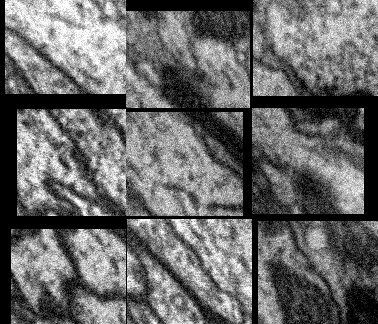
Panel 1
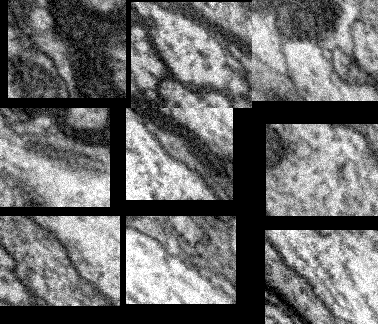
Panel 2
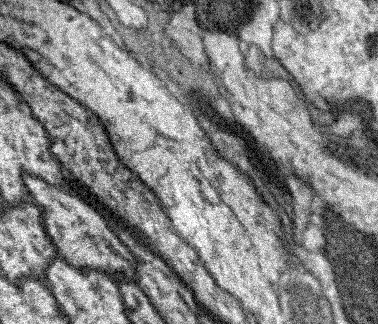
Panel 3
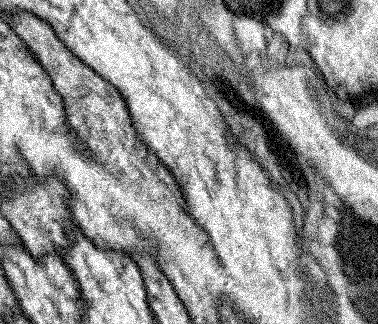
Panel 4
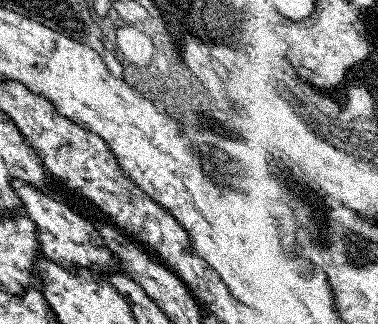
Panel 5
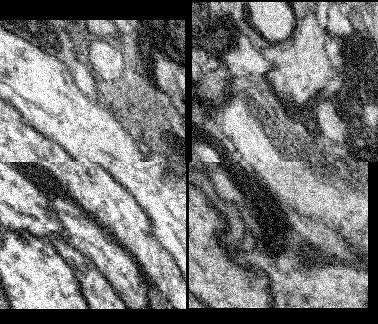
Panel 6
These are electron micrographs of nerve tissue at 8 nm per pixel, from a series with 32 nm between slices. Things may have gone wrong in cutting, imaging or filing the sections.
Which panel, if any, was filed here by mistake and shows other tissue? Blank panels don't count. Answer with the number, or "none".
none

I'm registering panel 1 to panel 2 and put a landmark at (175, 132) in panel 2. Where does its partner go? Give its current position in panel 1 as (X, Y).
(221, 136)

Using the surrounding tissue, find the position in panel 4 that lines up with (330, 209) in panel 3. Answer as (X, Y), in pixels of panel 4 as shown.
(344, 200)

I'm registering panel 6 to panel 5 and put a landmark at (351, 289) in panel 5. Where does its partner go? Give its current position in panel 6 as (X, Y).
(296, 293)

